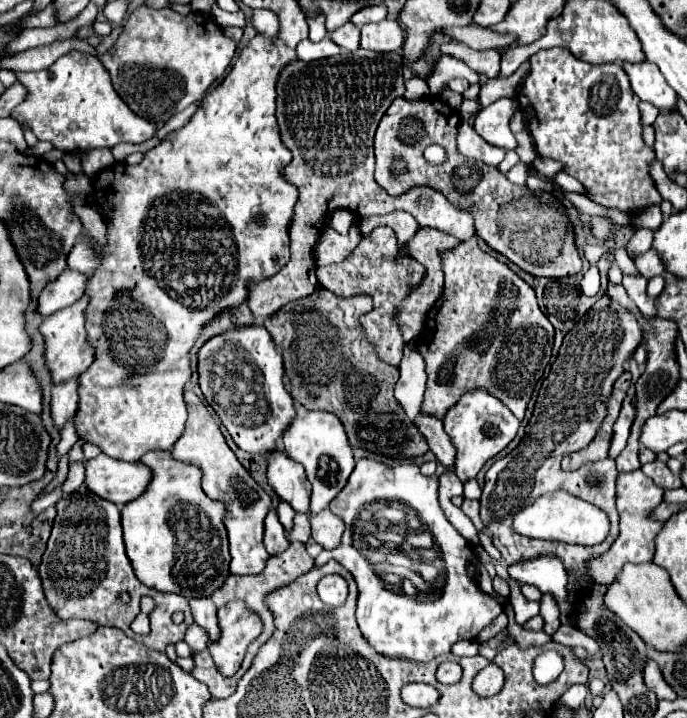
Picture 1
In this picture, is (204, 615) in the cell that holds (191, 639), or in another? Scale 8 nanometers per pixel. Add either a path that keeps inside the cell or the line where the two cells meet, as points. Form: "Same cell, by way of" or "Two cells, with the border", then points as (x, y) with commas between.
Two cells, with the border (194, 622), (199, 627), (202, 627), (202, 630), (204, 630), (205, 633), (207, 633), (206, 648)

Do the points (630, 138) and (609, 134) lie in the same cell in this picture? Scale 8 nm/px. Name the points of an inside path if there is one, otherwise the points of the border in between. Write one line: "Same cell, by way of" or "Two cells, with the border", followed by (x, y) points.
Same cell, by way of (620, 136)

